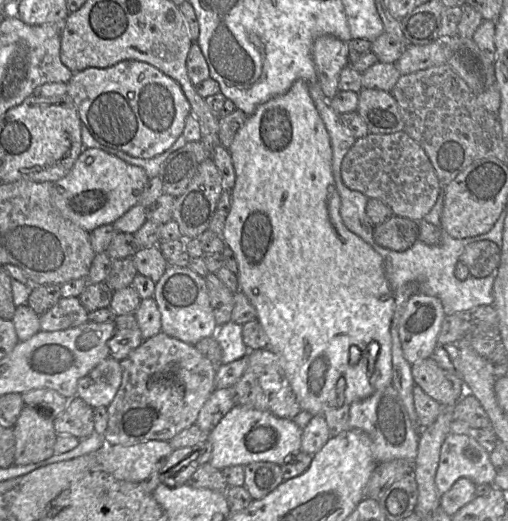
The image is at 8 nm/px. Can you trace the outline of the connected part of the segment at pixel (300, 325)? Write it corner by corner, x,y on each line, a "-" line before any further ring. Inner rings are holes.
299,79
287,93
260,105
252,116
248,116
245,124
238,130
228,150
232,156
236,182
232,189
232,205
225,221
222,239
234,252
238,263
236,276
239,291
243,292
255,307
257,319
269,338
268,348
279,356
281,366
285,370
301,409
313,416
323,414
328,407
340,407
343,404
351,405
353,402
363,400
376,391
392,385
391,321
395,310
395,293
386,278
383,258
361,237
350,231
342,220
340,215
341,200
332,169
331,140
310,95
308,83
-
371,342
376,342
379,345
373,372
371,372
366,354
367,347
-
351,346
356,346
361,352
361,357
356,363
350,362
-
340,378
345,379
346,387
344,393
337,394
336,384

